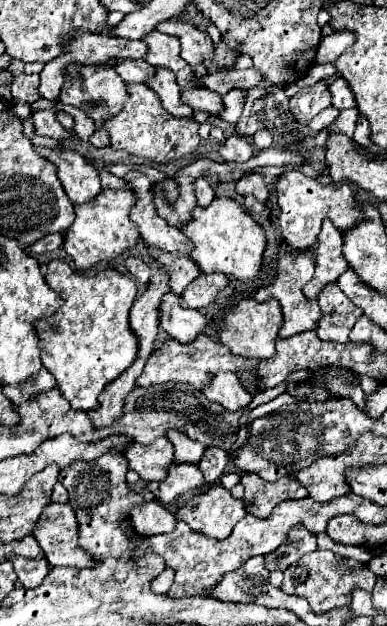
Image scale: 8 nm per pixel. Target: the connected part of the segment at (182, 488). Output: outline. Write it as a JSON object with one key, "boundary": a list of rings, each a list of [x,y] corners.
{"boundary":[[[170,465],[168,477],[164,481],[150,483],[148,491],[152,491],[160,503],[172,505],[184,493],[192,489],[200,489],[202,485],[204,485],[204,477],[196,465]]]}

